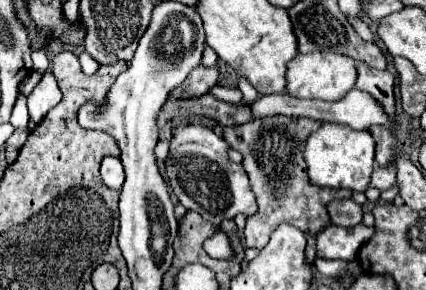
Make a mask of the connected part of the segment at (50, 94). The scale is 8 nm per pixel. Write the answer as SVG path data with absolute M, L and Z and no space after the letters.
M47 71L43 75L43 79L37 83L37 87L33 89L33 93L27 97L27 107L29 107L31 123L37 125L39 121L43 121L45 113L51 107L55 107L59 101L61 101L61 91L57 87L57 81L51 75L51 71Z

